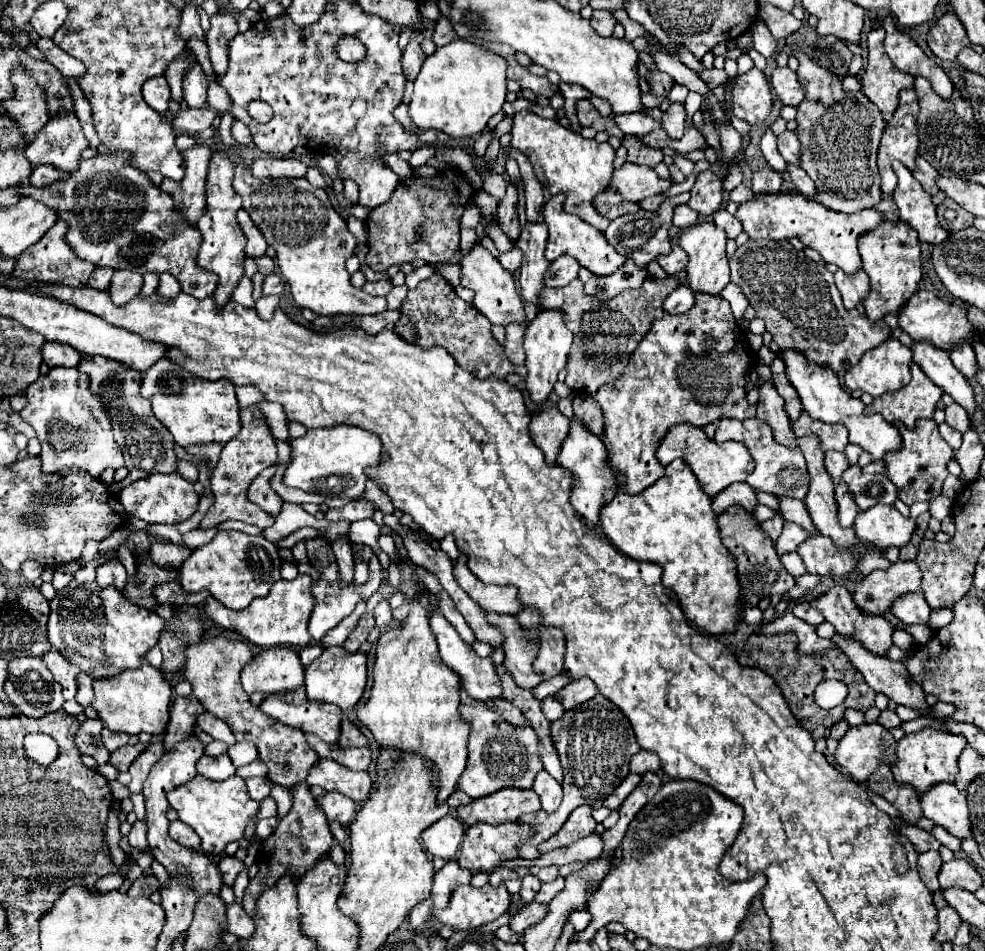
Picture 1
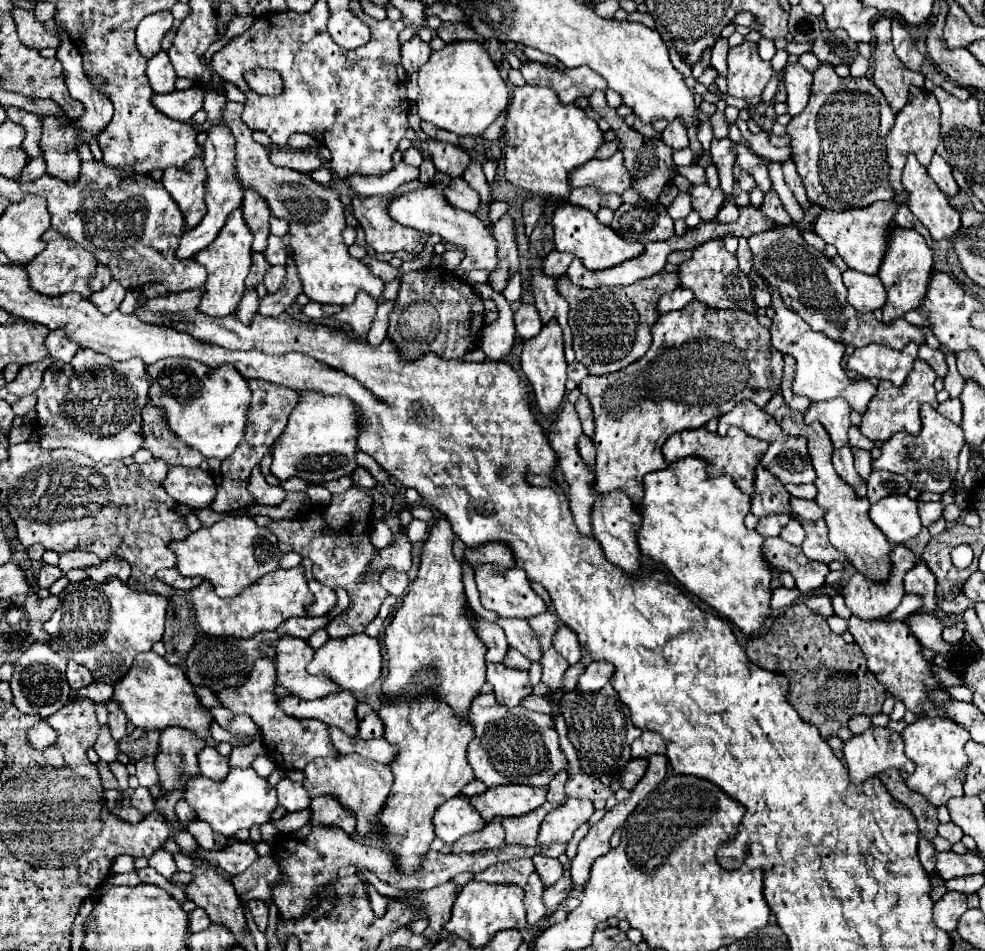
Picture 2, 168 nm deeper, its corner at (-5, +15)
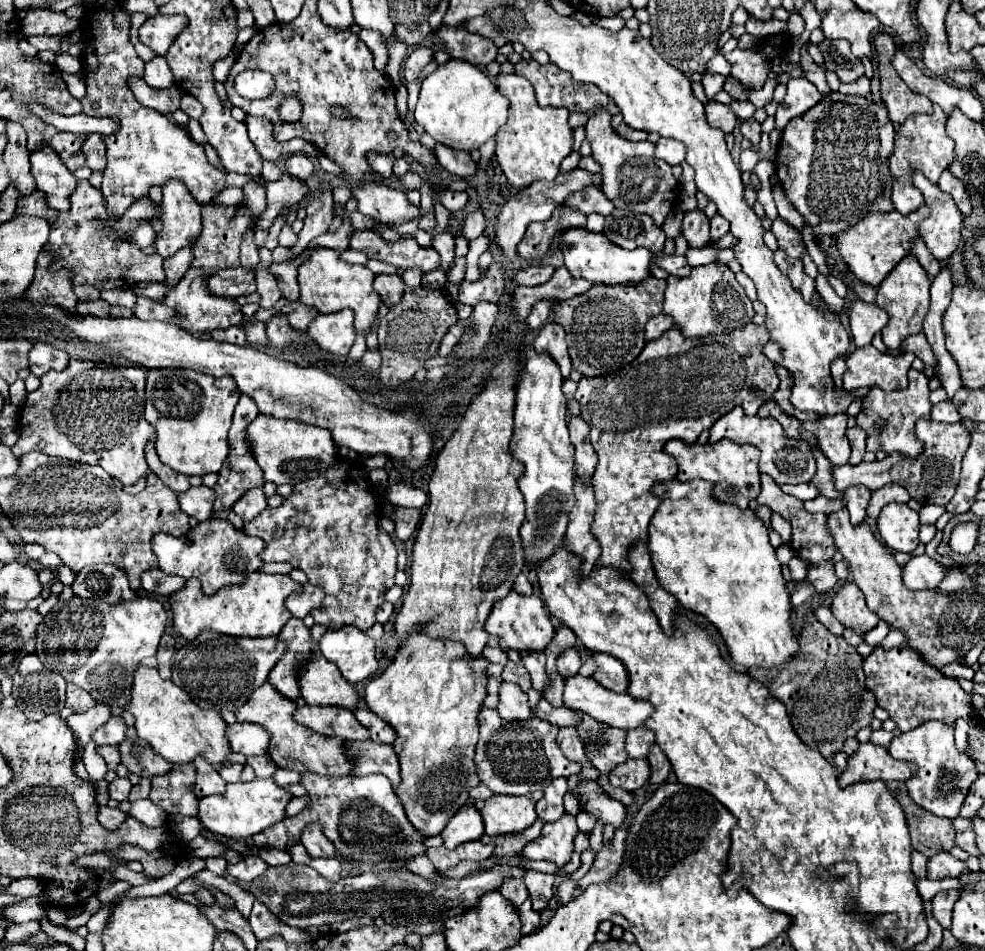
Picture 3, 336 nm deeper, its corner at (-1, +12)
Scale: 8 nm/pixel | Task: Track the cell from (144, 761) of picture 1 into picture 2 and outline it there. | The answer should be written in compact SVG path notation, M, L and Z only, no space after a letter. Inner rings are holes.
M142 758L140 762L136 762L136 778L140 786L144 788L158 784L158 772L154 768L154 758Z

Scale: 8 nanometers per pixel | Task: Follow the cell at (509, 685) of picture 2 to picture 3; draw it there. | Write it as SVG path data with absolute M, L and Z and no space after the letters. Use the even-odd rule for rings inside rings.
M504 681L504 683L500 685L498 713L500 713L502 719L510 719L510 721L530 719L530 717L532 717L532 711L530 711L530 707L528 707L528 697L526 697L526 693L524 693L518 685Z

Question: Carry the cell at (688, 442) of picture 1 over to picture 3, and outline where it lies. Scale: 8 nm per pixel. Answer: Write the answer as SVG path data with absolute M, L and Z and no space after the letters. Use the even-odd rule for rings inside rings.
M672 439L666 443L664 451L672 455L678 463L678 481L690 479L706 479L716 485L714 495L724 503L736 503L738 507L748 507L752 499L758 497L760 491L760 471L758 471L758 449L754 445L738 445L728 439L720 439L718 443L684 443L680 439Z

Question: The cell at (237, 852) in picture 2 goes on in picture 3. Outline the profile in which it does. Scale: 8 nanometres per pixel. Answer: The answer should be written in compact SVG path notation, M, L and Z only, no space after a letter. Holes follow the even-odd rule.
M248 855L248 857L242 857L238 863L228 863L228 873L232 877L236 877L238 881L250 883L250 879L262 875L262 871L266 871L266 867L268 865L258 855Z

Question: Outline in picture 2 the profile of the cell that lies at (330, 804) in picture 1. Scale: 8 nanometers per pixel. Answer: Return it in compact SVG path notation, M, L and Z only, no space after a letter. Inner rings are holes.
M318 796L310 804L312 826L338 826L352 836L356 830L356 815L342 808L342 804L332 796Z

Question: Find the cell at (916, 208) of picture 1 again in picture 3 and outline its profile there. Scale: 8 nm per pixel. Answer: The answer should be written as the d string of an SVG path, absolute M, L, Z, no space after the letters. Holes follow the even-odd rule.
M920 171L912 173L912 185L922 191L924 203L930 207L930 215L918 225L920 237L928 245L930 253L944 261L952 255L960 241L962 213L954 207L950 195L938 189L938 185L930 183Z

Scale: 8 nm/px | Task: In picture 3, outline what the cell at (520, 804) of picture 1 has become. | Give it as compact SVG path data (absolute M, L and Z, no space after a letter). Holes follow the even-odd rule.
M528 793L528 795L492 795L486 801L476 801L474 807L482 815L486 833L492 835L506 835L518 833L530 827L536 821L536 801L542 793Z

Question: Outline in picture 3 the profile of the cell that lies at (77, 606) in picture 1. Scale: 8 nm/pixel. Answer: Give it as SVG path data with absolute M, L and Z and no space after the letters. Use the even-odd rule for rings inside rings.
M148 595L116 605L100 599L72 597L70 601L58 601L44 617L38 627L36 655L44 667L60 673L66 681L78 683L96 701L124 707L134 669L144 657L156 655L164 627L166 611L158 599Z

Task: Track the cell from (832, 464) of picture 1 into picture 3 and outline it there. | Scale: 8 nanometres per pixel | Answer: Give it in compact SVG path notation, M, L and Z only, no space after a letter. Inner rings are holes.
M852 485L844 491L844 501L846 501L846 509L850 511L850 521L854 525L862 523L866 519L866 505L870 501L870 489L862 487L862 485Z

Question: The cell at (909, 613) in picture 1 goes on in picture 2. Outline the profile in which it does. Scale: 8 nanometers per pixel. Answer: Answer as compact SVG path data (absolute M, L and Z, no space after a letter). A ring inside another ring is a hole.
M916 560L916 566L906 572L904 590L908 594L922 594L926 612L938 612L936 594L934 594L936 592L936 576L926 568L926 564L922 564L922 560Z

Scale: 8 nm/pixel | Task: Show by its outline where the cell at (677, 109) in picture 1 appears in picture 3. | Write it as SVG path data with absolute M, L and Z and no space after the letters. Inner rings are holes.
M660 137L660 141L656 143L656 155L658 159L664 159L668 165L680 165L686 157L686 147L676 139Z

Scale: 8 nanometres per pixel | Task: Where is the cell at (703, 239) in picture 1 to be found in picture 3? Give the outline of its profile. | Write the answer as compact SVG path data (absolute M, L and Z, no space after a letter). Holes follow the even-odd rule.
M708 263L692 267L688 277L668 277L668 287L664 291L664 313L674 317L686 337L706 337L714 333L726 333L744 327L756 315L752 301L746 297L744 287L736 281L734 273L726 263Z

